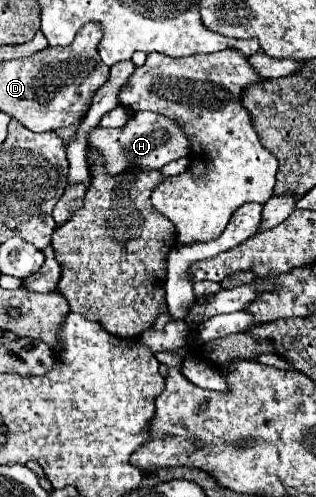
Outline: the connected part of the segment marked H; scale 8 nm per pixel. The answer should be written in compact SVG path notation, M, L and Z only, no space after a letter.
M141 111L135 113L125 127L119 129L101 129L95 127L89 133L89 145L95 149L101 149L107 171L111 175L117 175L125 171L127 167L143 167L143 169L161 169L169 161L187 157L191 153L191 141L189 135L183 131L179 121L169 119L161 113L149 113Z

